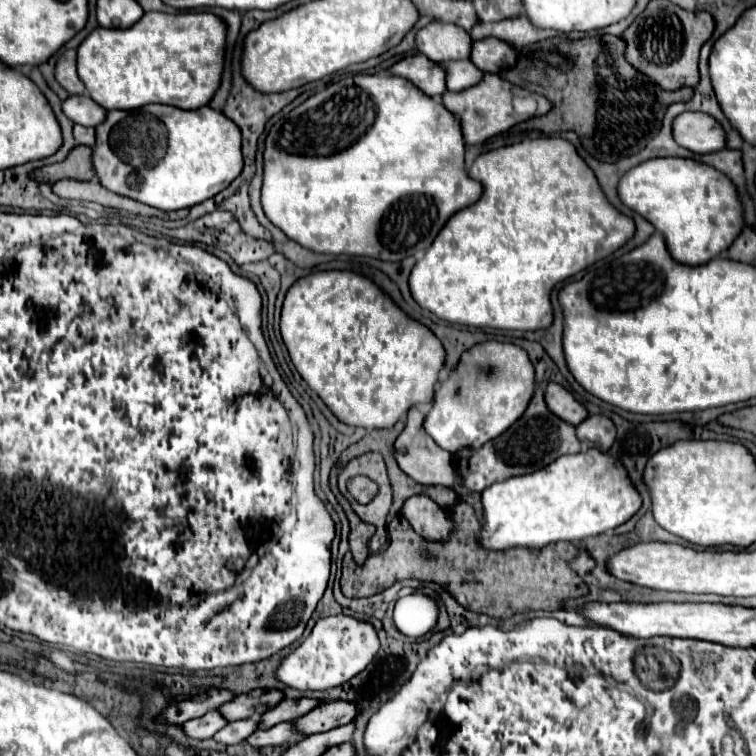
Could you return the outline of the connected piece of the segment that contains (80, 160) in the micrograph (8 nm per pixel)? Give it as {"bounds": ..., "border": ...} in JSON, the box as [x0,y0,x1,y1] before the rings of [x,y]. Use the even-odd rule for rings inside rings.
{"bounds":[37,145,95,183],"border":[[[77,145],[69,157],[63,163],[55,163],[55,165],[47,165],[43,167],[37,177],[41,181],[49,181],[55,183],[59,179],[77,179],[77,181],[91,181],[95,171],[91,169],[91,147],[85,145]]]}

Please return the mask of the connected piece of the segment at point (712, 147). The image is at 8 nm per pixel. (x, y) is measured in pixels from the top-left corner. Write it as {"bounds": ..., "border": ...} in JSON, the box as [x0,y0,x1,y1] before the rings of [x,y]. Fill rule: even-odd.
{"bounds":[673,113,727,153],"border":[[[681,113],[673,123],[673,135],[679,145],[695,153],[713,153],[727,145],[721,123],[709,113]]]}

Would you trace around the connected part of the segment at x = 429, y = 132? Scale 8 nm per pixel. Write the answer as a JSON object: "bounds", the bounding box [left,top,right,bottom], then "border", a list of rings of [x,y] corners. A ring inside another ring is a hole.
{"bounds":[261,73,483,261],"border":[[[363,73],[349,75],[337,83],[331,83],[323,91],[311,95],[305,103],[301,103],[287,117],[283,117],[273,125],[265,141],[265,177],[263,177],[261,203],[267,217],[275,225],[279,225],[289,239],[297,241],[307,249],[313,249],[317,253],[369,255],[383,261],[401,261],[407,255],[417,255],[419,251],[425,251],[453,213],[475,203],[483,195],[483,185],[465,173],[465,149],[467,147],[463,141],[463,131],[459,129],[459,119],[455,117],[455,113],[445,109],[441,99],[427,97],[421,89],[415,89],[415,85],[411,85],[411,81],[403,77],[363,75]]]}

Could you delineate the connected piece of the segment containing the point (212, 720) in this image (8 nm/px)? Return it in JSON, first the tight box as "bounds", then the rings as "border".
{"bounds":[183,711,229,739],"border":[[[211,711],[199,719],[187,721],[183,725],[183,729],[185,729],[187,737],[191,737],[191,739],[211,739],[225,725],[229,725],[229,721],[223,719],[223,715],[219,711]]]}

